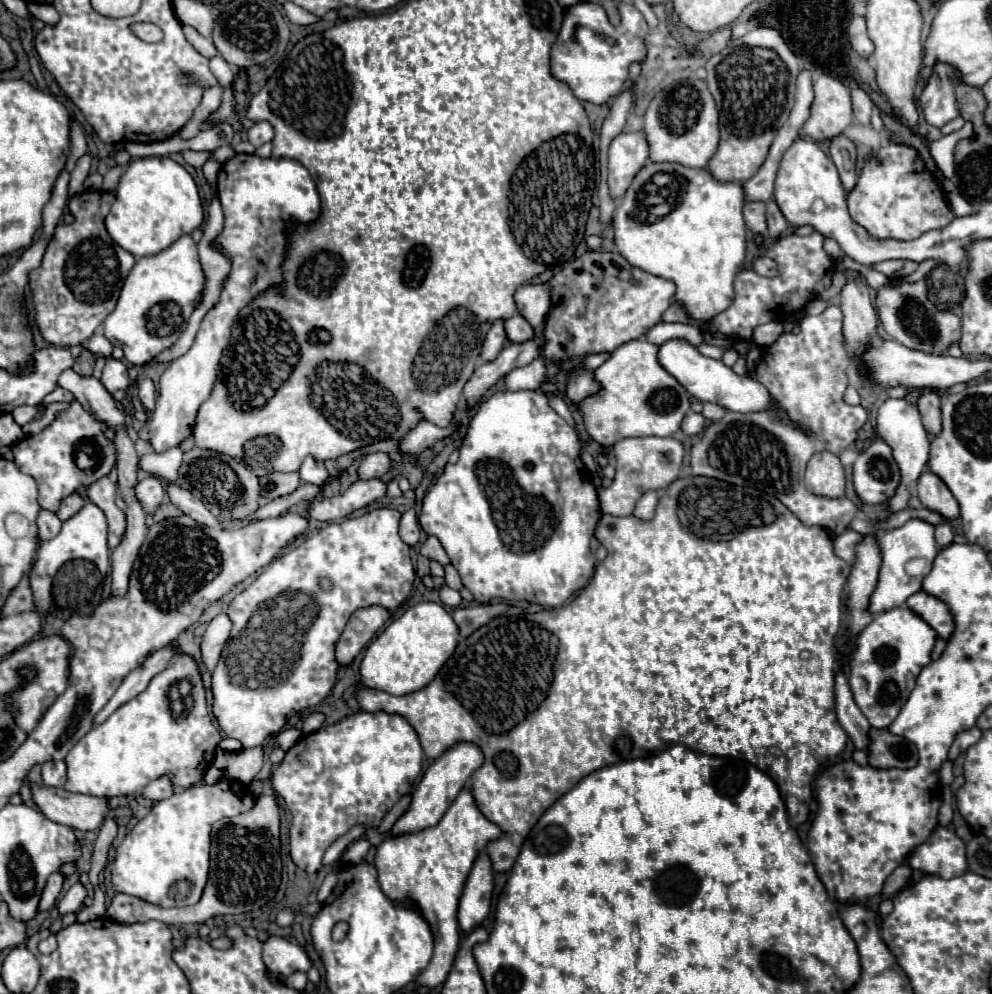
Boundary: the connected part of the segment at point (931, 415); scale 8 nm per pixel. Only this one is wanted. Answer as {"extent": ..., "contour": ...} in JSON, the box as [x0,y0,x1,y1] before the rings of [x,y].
{"extent":[918,394,940,434],"contour":[[[922,394],[918,398],[918,410],[922,422],[930,434],[940,432],[940,396],[938,394]]]}

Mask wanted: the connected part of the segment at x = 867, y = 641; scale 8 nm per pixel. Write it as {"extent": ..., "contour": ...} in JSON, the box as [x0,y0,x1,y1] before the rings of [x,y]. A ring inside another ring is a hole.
{"extent":[850,606,936,728],"contour":[[[906,606],[876,614],[874,620],[858,634],[850,652],[850,690],[854,702],[874,728],[888,728],[908,700],[916,676],[930,662],[936,632]]]}

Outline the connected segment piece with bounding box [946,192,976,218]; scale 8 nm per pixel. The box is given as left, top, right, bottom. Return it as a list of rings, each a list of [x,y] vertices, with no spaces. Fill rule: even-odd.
[[[948,194],[946,196],[946,200],[948,200],[948,204],[950,204],[950,210],[954,212],[954,216],[958,216],[958,218],[962,218],[962,216],[972,216],[976,210],[974,210],[974,206],[970,204],[970,202],[966,202],[960,194]]]

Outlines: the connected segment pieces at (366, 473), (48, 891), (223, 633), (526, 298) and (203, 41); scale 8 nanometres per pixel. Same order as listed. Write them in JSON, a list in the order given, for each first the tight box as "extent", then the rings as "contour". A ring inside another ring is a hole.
[{"extent":[358,452,392,480],"contour":[[[374,452],[374,454],[368,454],[362,460],[362,464],[358,468],[358,474],[360,474],[362,480],[370,480],[370,478],[382,478],[390,470],[392,470],[390,456],[384,454],[384,452]]]},{"extent":[38,874,64,912],"contour":[[[52,874],[48,878],[44,892],[42,892],[42,898],[40,898],[40,904],[38,904],[38,912],[46,912],[56,904],[56,898],[62,892],[62,884],[64,884],[64,878],[60,874]]]},{"extent":[200,612,232,672],"contour":[[[220,612],[218,616],[214,616],[210,620],[206,634],[202,638],[202,644],[200,644],[202,662],[204,662],[208,672],[214,672],[218,658],[220,658],[220,652],[228,640],[228,636],[230,636],[230,628],[232,628],[232,622],[224,612]]]},{"extent":[514,284,550,328],"contour":[[[524,284],[516,290],[514,300],[518,314],[526,316],[532,328],[540,328],[544,324],[546,312],[550,308],[550,296],[546,284]]]},{"extent":[184,26,218,58],"contour":[[[184,26],[184,34],[186,34],[186,40],[202,54],[202,56],[206,56],[206,58],[212,58],[212,56],[216,56],[218,52],[216,52],[216,48],[214,48],[214,44],[212,44],[212,40],[210,38],[204,38],[204,36],[200,36],[192,26]]]}]

